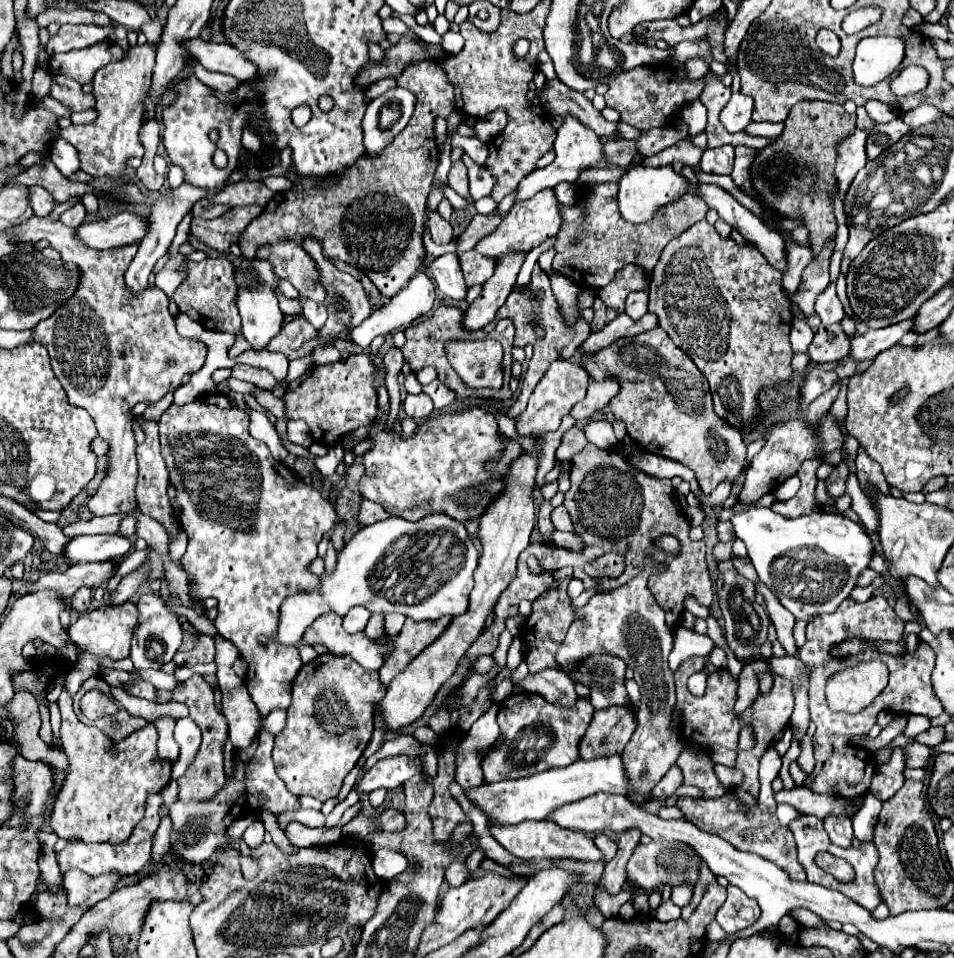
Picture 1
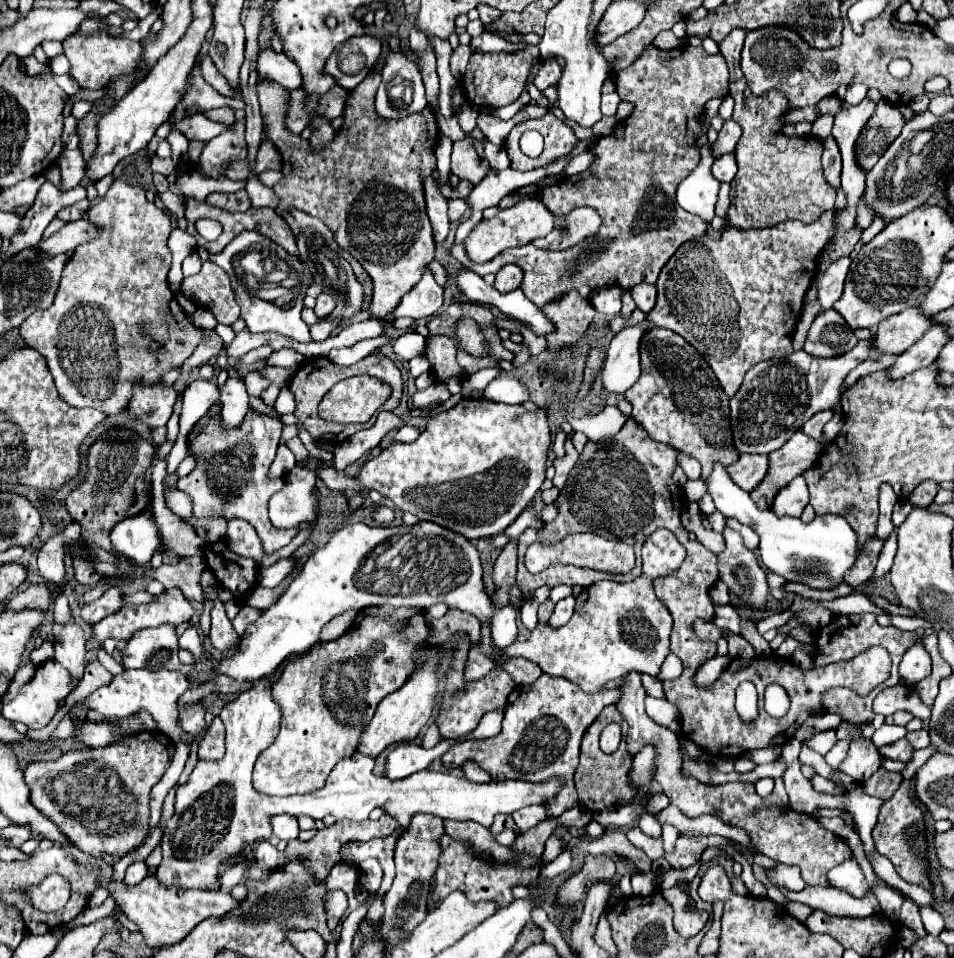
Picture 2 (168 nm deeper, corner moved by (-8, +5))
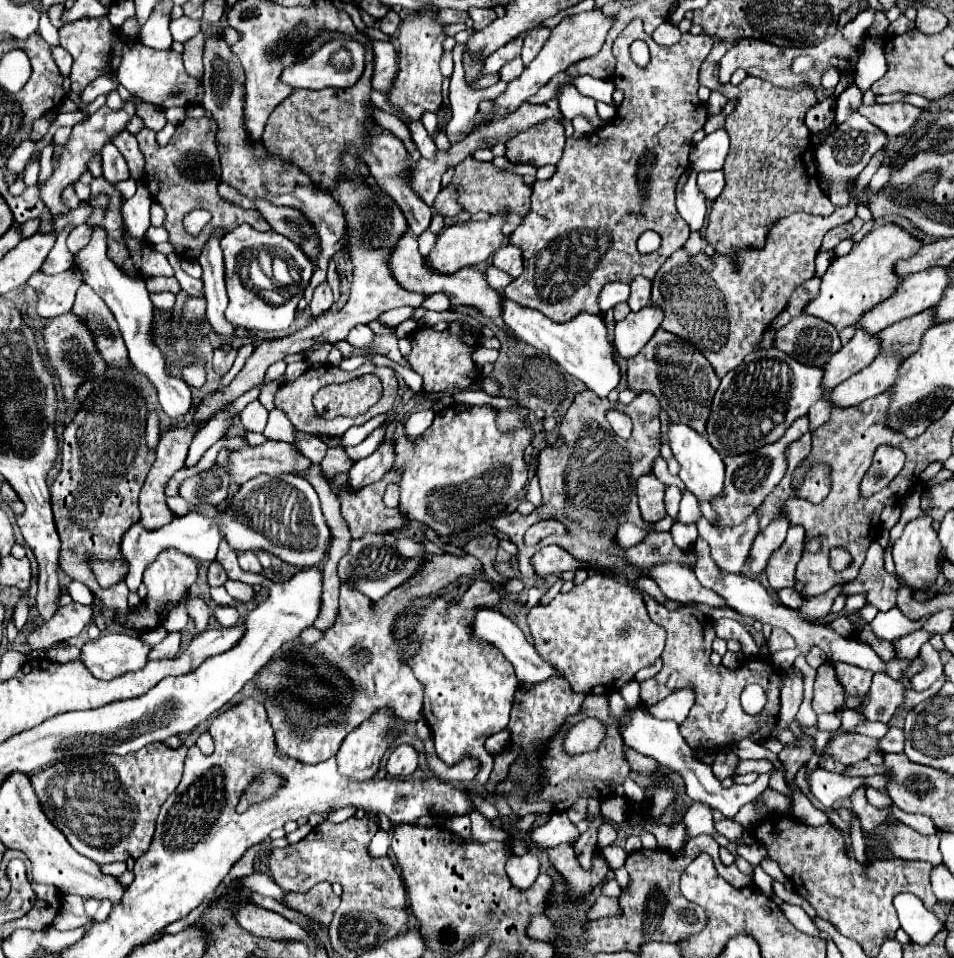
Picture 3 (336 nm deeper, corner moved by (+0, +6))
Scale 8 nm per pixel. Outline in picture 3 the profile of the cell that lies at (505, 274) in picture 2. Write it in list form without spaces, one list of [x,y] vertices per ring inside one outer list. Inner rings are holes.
[[[510,243],[502,245],[494,257],[492,257],[492,265],[504,273],[508,273],[512,279],[516,279],[522,273],[522,259],[520,259],[520,249],[512,247]]]

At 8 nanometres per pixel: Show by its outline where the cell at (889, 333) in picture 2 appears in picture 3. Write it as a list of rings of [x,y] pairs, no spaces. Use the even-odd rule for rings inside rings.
[[[858,327],[854,337],[826,363],[824,387],[832,389],[840,385],[854,373],[868,367],[878,357],[878,353],[880,353],[880,339]]]

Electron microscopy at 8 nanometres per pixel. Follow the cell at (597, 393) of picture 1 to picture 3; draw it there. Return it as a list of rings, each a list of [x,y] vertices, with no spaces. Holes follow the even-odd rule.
[[[648,305],[638,313],[630,313],[624,321],[616,323],[614,341],[612,341],[612,345],[616,347],[616,355],[620,359],[634,357],[660,327],[662,317],[664,315],[658,307]]]

